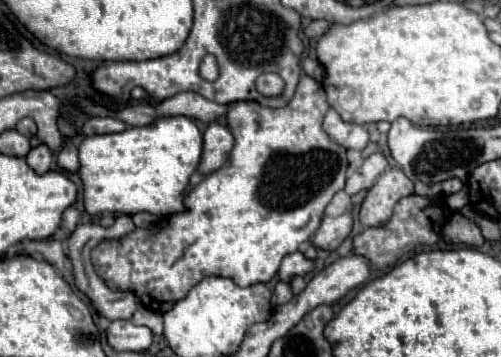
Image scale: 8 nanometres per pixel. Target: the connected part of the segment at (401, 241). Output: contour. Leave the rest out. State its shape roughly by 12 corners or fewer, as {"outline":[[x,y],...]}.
{"outline":[[468,190],[432,202],[410,194],[392,218],[364,228],[354,254],[394,266],[420,244],[436,244]]}

